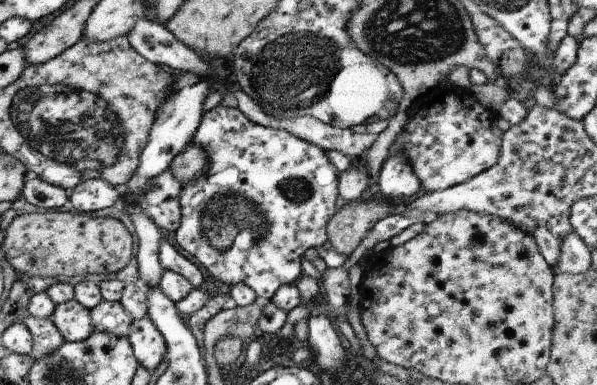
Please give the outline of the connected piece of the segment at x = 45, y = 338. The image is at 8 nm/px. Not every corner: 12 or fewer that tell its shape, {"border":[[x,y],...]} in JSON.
{"border":[[27,314],[31,354],[42,359],[62,345],[50,318]]}

